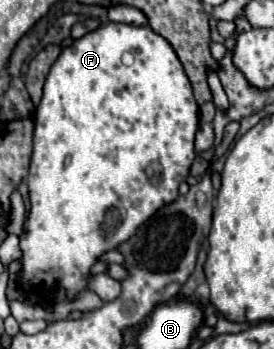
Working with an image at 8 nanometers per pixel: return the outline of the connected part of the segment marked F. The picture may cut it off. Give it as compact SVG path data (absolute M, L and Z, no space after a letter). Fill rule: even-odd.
M104 20L98 30L88 32L80 40L74 40L68 48L64 48L54 62L46 84L44 84L44 96L36 108L34 114L34 152L32 152L32 162L30 162L30 174L28 174L28 186L30 186L30 202L32 210L26 222L26 230L20 236L20 248L22 248L22 272L20 272L20 282L28 288L42 288L46 294L50 294L58 284L66 288L68 296L74 296L78 290L86 288L88 282L88 272L90 266L98 260L98 256L104 250L114 250L120 242L128 240L136 228L148 220L158 208L164 204L170 204L178 196L178 186L180 182L186 180L190 164L196 156L194 150L194 134L198 128L198 104L192 94L192 86L188 76L184 74L184 68L168 44L160 34L152 32L150 26L134 26L134 24L120 24L120 22L108 22ZM50 272L56 272L56 280L48 278Z

